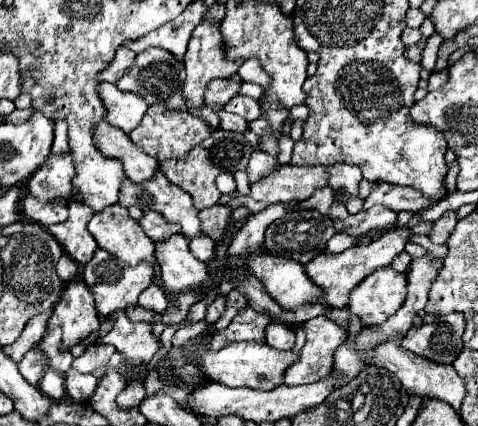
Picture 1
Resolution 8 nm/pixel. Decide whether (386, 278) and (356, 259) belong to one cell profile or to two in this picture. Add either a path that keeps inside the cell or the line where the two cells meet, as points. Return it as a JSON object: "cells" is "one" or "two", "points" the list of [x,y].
{"cells":"two","points":[[347,306],[350,292],[363,279],[366,279],[377,269],[391,266]]}

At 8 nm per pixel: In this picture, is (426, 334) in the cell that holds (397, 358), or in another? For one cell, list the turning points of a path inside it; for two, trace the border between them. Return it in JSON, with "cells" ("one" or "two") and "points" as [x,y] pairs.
{"cells":"two","points":[[402,338],[400,346],[403,349],[412,351],[415,355],[430,359],[435,363],[452,364]]}

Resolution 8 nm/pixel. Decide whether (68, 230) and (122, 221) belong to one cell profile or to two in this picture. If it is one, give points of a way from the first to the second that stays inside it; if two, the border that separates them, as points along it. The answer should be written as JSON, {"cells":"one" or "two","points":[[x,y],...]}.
{"cells":"two","points":[[94,212],[94,215],[88,222],[87,229],[95,238],[95,241],[97,241],[98,248]]}

